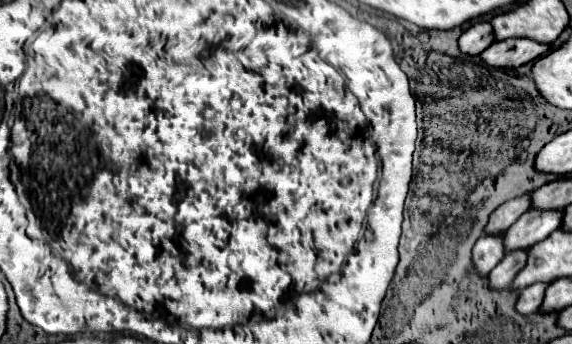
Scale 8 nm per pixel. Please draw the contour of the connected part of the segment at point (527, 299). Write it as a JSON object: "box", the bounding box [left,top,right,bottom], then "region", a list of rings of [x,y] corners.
{"box":[517,283,549,313],"region":[[[533,283],[531,287],[525,287],[517,299],[517,311],[519,313],[535,313],[543,305],[547,287],[549,287],[549,283]]]}

